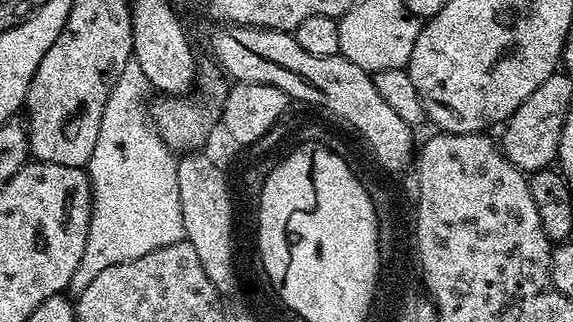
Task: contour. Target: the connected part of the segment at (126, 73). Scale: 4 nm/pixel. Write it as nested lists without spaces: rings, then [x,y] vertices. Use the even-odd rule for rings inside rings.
[[[129,61],[119,72],[119,80],[115,80],[115,88],[111,88],[111,96],[107,96],[107,108],[103,108],[103,121],[99,123],[99,140],[95,140],[95,152],[91,152],[91,160],[87,167],[89,187],[93,193],[93,211],[87,228],[87,244],[83,248],[83,260],[79,260],[79,268],[75,268],[75,276],[71,276],[69,290],[80,292],[99,276],[99,272],[111,268],[111,264],[119,264],[131,260],[138,253],[139,247],[133,243],[133,214],[137,214],[137,234],[145,241],[144,249],[151,251],[159,246],[170,246],[173,242],[184,239],[183,208],[179,204],[179,176],[177,175],[177,158],[169,145],[161,139],[157,127],[150,118],[151,87],[147,76],[143,76],[143,68]]]

